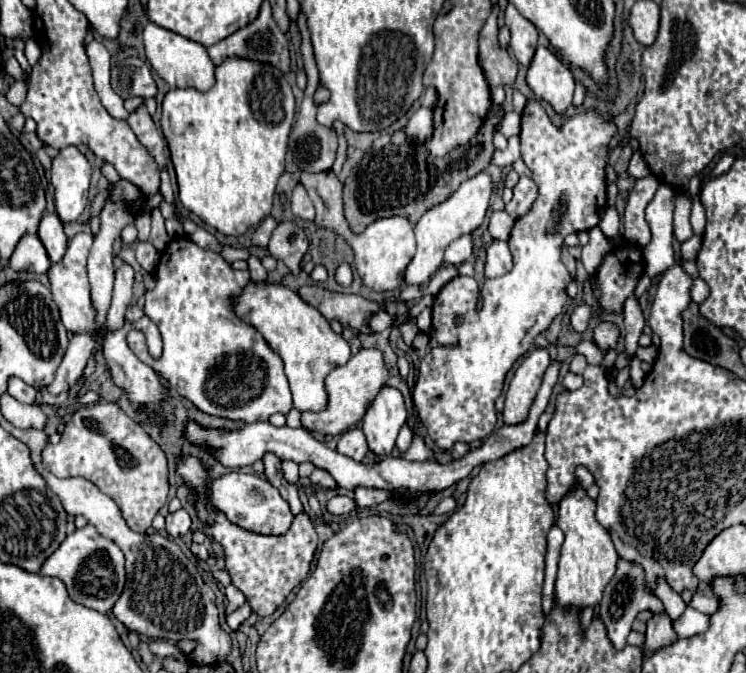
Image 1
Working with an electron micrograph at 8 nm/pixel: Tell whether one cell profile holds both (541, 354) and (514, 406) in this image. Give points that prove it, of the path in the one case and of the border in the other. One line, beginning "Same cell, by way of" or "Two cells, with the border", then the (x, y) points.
Same cell, by way of (532, 362), (516, 401)

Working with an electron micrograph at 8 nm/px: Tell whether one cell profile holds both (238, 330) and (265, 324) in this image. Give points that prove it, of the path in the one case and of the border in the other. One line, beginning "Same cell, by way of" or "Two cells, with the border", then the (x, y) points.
Two cells, with the border (242, 289), (234, 306), (235, 313), (245, 323), (253, 325), (263, 335), (265, 341), (269, 343), (271, 349), (276, 351), (283, 360)

